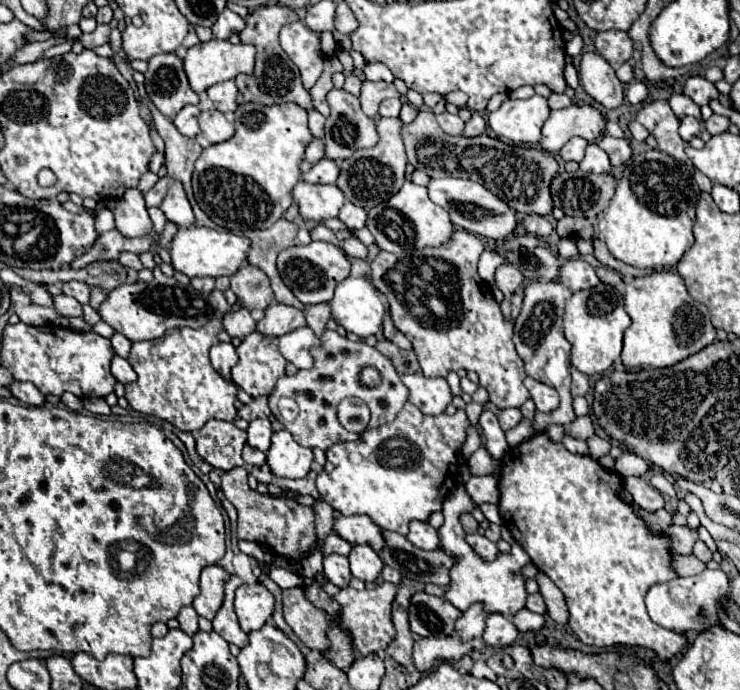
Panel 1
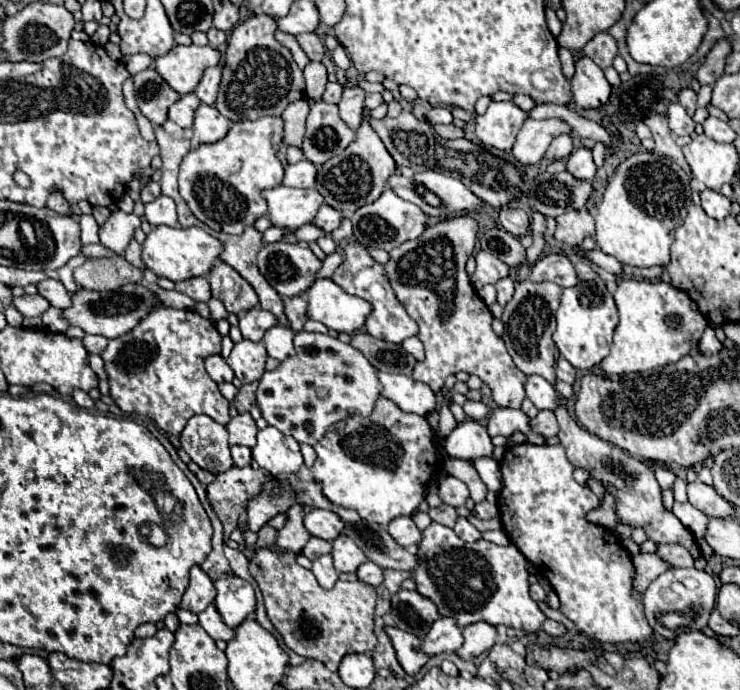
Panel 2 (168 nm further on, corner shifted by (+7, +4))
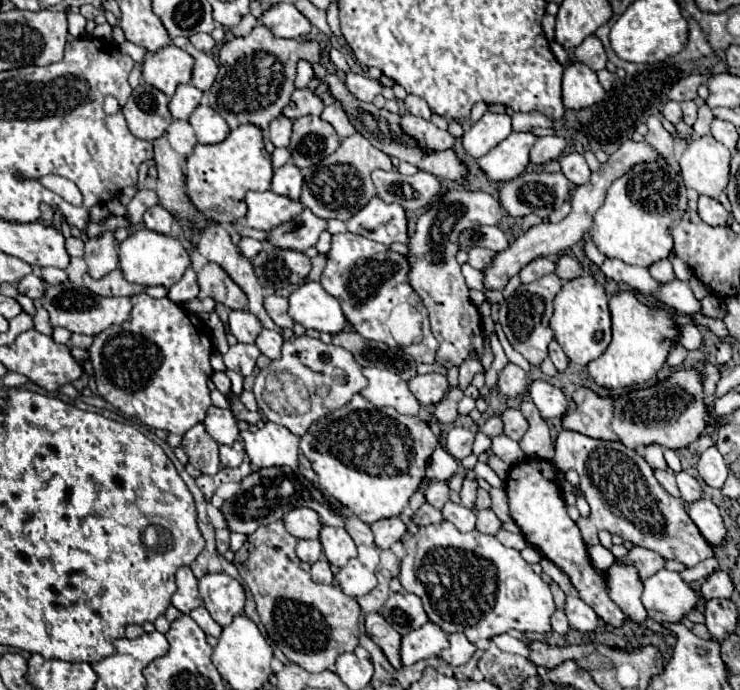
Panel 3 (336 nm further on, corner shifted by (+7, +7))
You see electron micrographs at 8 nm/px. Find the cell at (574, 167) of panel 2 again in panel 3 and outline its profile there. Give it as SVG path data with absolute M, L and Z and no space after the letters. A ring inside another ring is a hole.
M569 153L569 155L561 157L559 163L561 163L561 173L563 173L575 187L589 183L591 171L589 171L583 155L579 155L579 153Z

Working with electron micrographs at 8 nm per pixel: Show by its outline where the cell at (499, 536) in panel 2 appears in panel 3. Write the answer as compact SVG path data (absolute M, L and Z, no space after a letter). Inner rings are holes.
M481 509L477 511L477 529L481 533L489 533L489 535L495 535L499 529L501 529L501 519L491 511L491 509Z

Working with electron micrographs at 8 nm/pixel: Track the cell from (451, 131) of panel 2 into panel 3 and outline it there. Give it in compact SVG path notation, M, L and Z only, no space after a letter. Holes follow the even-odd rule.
M411 113L401 115L401 129L413 137L423 151L443 151L453 147L455 141L449 131L437 129L431 121L425 121L423 117L415 117Z

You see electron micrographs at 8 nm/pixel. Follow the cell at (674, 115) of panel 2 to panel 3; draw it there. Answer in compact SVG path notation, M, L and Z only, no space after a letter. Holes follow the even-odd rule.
M667 101L667 103L663 105L661 113L663 113L663 117L665 117L667 121L671 121L673 125L677 125L677 123L681 121L681 107L679 107L679 103L675 103L675 101Z

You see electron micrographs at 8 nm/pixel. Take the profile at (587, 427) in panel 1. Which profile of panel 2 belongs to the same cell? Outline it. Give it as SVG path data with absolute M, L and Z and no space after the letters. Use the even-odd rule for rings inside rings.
M541 410L541 412L531 420L531 426L535 428L535 432L543 434L545 438L559 434L559 424L557 424L557 418L555 418L555 414L553 414L551 410Z

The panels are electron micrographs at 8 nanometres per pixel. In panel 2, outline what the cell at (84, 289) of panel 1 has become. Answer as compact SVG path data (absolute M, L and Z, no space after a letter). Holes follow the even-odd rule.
M43 280L37 284L37 288L39 288L39 294L51 302L51 306L55 308L69 306L71 294L65 290L61 280Z

